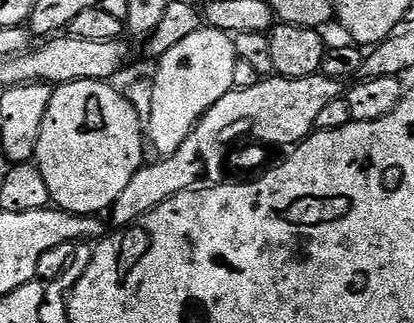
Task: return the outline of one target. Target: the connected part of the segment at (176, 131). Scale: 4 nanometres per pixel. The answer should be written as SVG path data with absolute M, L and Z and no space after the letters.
M204 25L197 33L185 37L185 41L173 45L169 53L158 56L159 68L155 71L155 80L150 83L147 79L139 79L125 87L127 100L133 105L133 109L139 115L140 120L145 121L145 131L149 136L149 143L156 147L160 156L166 157L177 153L181 145L185 145L185 137L199 124L199 120L221 97L236 90L233 81L233 69L237 69L239 55L235 51L234 38L226 31L219 31L215 27Z

